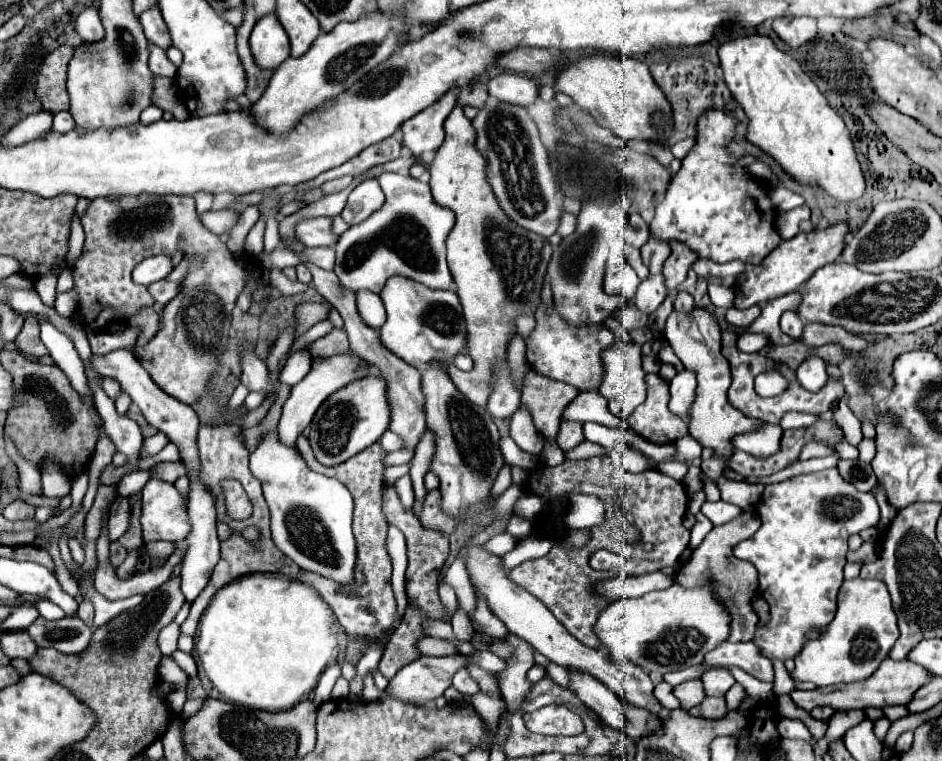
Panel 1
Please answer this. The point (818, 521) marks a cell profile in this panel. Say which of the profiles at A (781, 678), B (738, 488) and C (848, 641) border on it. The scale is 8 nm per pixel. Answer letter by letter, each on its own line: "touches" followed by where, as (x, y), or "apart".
A: touches (778, 660)
B: touches (759, 498)
C: touches (836, 608)

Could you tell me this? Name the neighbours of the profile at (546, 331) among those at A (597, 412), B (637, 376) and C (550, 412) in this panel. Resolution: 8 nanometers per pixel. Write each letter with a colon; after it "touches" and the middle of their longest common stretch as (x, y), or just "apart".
A: touches (588, 390)
B: touches (602, 362)
C: touches (555, 379)

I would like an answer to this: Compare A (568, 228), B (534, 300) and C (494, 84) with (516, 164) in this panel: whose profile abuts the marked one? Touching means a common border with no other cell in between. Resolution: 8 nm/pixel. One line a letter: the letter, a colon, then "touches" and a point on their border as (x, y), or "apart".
A: touches (559, 221)
B: touches (492, 190)
C: touches (504, 102)

